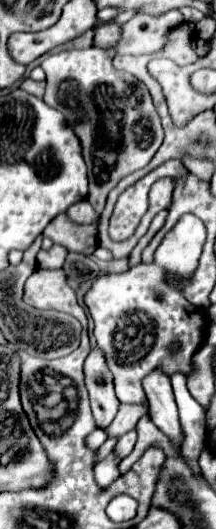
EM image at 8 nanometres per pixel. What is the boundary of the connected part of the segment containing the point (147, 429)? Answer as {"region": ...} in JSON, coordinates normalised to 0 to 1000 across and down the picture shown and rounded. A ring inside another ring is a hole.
{"region":[[[662,786],[634,802],[634,834],[616,853],[551,877],[560,896],[597,890],[606,881],[662,862],[662,854],[699,843],[736,843],[764,854],[764,862],[819,862],[819,851],[792,839],[792,832],[755,824],[755,817],[690,794],[690,786]]]}

